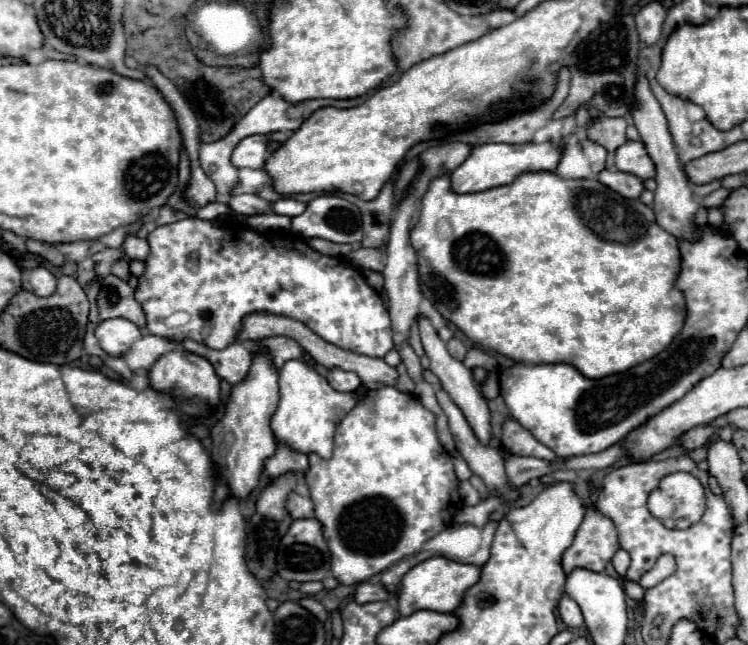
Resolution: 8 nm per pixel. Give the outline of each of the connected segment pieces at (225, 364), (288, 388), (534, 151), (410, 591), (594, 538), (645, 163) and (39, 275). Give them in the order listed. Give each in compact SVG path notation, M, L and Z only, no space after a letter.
M185 338L181 344L189 352L199 354L199 356L205 356L213 364L213 368L219 374L219 378L227 380L229 384L237 384L249 372L249 366L251 366L251 350L241 340L233 340L223 350L207 348L205 344L199 344L199 342L189 340L189 338Z
M289 360L283 364L279 372L279 388L279 408L271 418L271 428L277 442L287 440L287 444L291 444L291 448L295 448L297 452L315 452L321 458L329 458L333 450L335 428L339 420L357 404L357 394L333 390L327 380L303 360Z
M545 142L545 144L481 144L481 146L475 146L471 154L467 156L467 160L451 172L451 190L457 194L467 194L467 192L489 190L495 186L505 186L525 172L555 170L555 166L559 164L559 158L561 158L561 148L555 148L551 142Z
M443 556L429 558L417 566L413 566L399 584L397 594L397 612L401 616L411 616L417 610L433 610L449 614L459 606L459 600L463 600L463 592L479 580L479 566L471 564L459 564L453 560L447 560Z
M587 508L581 526L575 532L573 544L563 552L561 566L565 574L571 574L575 568L603 572L617 550L619 540L613 520L597 508Z
M627 140L623 146L615 150L615 166L621 172L635 174L641 180L655 178L655 164L647 154L647 148L641 140L631 142Z
M35 266L35 268L23 268L21 284L25 290L35 292L37 296L51 296L51 292L55 292L57 278L45 266Z

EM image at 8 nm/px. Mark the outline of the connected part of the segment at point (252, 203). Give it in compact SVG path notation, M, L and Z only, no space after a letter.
M231 194L229 206L233 212L243 214L243 216L253 216L253 214L269 214L271 212L271 202L263 200L257 194Z

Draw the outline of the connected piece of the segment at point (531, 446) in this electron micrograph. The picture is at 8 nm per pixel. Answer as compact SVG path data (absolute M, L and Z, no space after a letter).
M505 418L503 434L501 434L503 448L513 456L533 456L547 462L557 462L558 457L551 448L541 444L527 428L523 428L515 418Z

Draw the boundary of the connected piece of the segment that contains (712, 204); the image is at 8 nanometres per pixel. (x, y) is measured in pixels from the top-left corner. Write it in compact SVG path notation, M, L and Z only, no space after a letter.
M719 188L719 190L715 190L713 194L705 196L703 206L707 206L707 208L719 208L719 206L723 206L723 202L725 202L729 196L731 196L731 190L727 190L727 188Z

